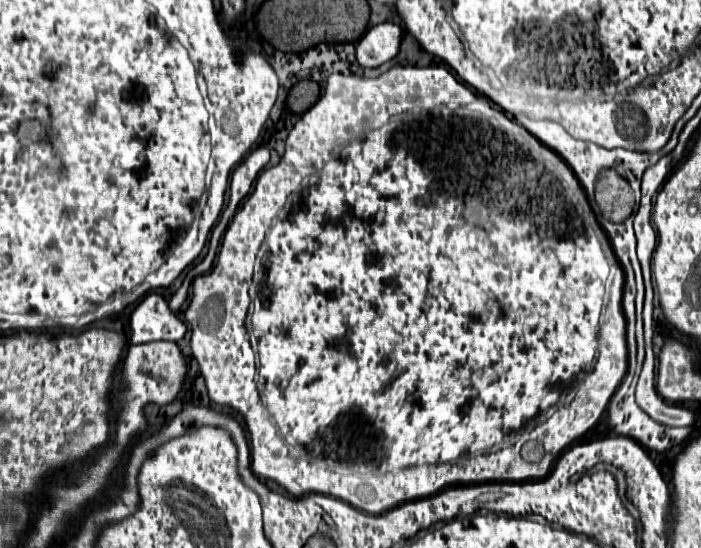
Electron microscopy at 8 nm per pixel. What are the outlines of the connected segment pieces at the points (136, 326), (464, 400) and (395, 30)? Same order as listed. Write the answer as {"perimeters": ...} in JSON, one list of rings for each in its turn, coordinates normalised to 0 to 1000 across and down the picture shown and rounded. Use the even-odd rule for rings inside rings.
{"perimeters":[[[[215,535],[210,538],[187,571],[184,582],[184,626],[213,626],[213,622],[255,622],[267,597],[241,564],[238,549]]],[[[558,122],[555,130],[544,133],[535,144],[524,144],[524,141],[502,131],[469,137],[464,153],[464,166],[455,177],[455,184],[415,235],[415,243],[407,257],[407,283],[401,286],[401,294],[392,305],[375,308],[369,316],[364,341],[361,341],[361,352],[355,356],[355,363],[350,363],[341,389],[327,407],[327,418],[318,432],[315,458],[312,458],[312,469],[310,469],[304,495],[281,505],[275,513],[275,546],[264,568],[264,586],[272,597],[272,644],[284,662],[284,673],[287,673],[287,684],[295,699],[295,714],[298,714],[301,732],[341,750],[350,765],[352,786],[358,794],[358,856],[361,856],[361,863],[369,874],[395,878],[401,889],[407,889],[421,907],[429,907],[438,900],[461,900],[461,903],[489,911],[489,914],[501,918],[504,925],[524,932],[524,936],[532,936],[532,940],[555,932],[555,929],[561,929],[572,918],[581,918],[581,914],[612,907],[612,903],[618,903],[635,889],[698,881],[700,874],[718,874],[718,878],[723,878],[723,874],[726,878],[729,874],[732,878],[775,874],[786,859],[786,849],[795,838],[795,830],[812,808],[817,808],[823,797],[829,797],[837,783],[843,783],[854,768],[854,761],[863,750],[874,714],[883,706],[883,699],[894,677],[894,633],[889,633],[889,644],[877,644],[877,637],[872,637],[869,644],[852,651],[852,644],[854,644],[854,586],[860,586],[860,557],[866,557],[869,535],[889,535],[892,498],[864,425],[846,392],[837,359],[830,352],[832,345],[829,345],[816,308],[789,272],[777,268],[749,232],[743,232],[733,217],[726,217],[718,201],[700,195],[695,177],[686,177],[686,173],[675,170],[669,159],[663,159],[660,151],[655,151],[635,122]],[[475,268],[489,268],[489,272],[484,272],[484,279],[472,279]],[[412,641],[418,641],[418,644],[424,641],[424,651],[415,651]],[[495,834],[501,841],[504,838],[526,838],[524,841],[526,852],[495,852],[492,849]]],[[[541,42],[521,57],[506,86],[506,104],[515,122],[541,122],[558,111],[569,93],[572,49],[563,42]]]]}

